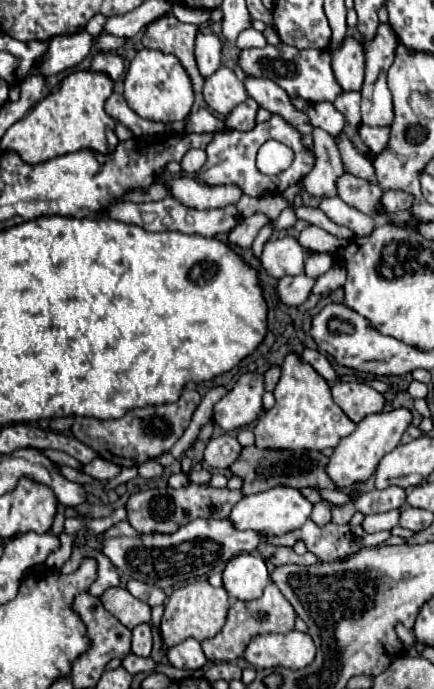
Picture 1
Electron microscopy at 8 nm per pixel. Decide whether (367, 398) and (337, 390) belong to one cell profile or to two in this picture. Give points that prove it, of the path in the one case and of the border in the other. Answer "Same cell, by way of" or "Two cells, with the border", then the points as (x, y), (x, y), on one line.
Same cell, by way of (367, 396), (349, 397)

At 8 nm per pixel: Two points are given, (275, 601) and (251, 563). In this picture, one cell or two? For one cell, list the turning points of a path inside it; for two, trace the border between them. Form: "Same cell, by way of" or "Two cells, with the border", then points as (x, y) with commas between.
Two cells, with the border (232, 601), (252, 601), (252, 599), (258, 599), (258, 597), (262, 596), (263, 590), (266, 588), (266, 585), (268, 585), (268, 583), (271, 582)

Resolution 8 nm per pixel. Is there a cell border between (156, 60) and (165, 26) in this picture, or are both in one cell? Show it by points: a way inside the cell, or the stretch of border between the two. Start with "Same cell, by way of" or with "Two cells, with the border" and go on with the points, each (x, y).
Two cells, with the border (145, 48), (160, 50), (162, 53), (177, 57), (178, 61), (184, 66), (186, 73), (190, 76), (195, 94)

